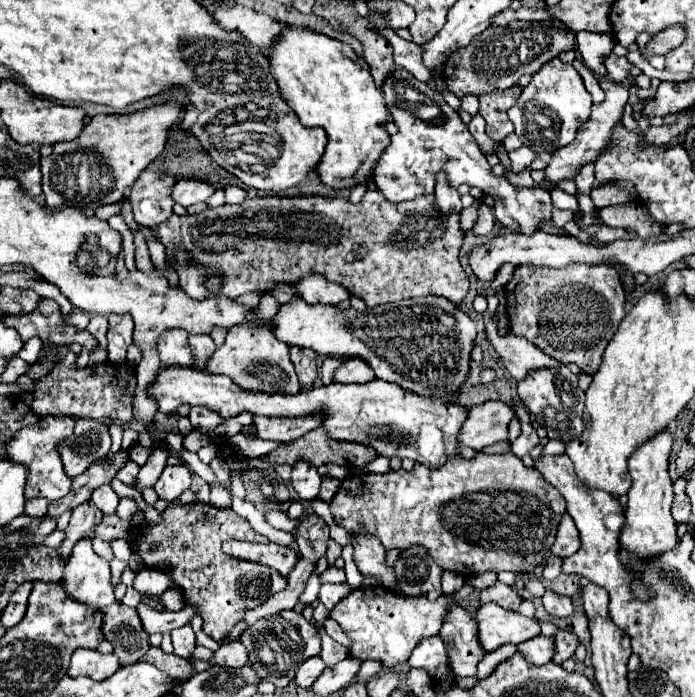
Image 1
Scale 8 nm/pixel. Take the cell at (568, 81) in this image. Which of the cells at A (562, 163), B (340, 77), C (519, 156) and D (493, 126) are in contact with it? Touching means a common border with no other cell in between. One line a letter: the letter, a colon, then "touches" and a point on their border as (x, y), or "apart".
A: touches (576, 131)
B: apart
C: touches (530, 147)
D: touches (510, 108)

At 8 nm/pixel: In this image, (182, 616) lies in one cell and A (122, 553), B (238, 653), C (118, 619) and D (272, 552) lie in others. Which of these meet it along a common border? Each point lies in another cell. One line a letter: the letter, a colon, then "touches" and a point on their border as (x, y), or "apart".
A: apart
B: apart
C: touches (141, 621)
D: touches (191, 607)

